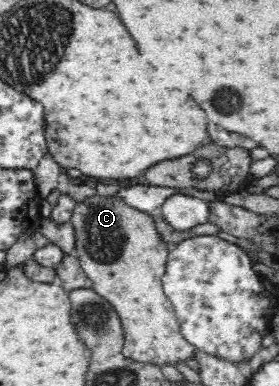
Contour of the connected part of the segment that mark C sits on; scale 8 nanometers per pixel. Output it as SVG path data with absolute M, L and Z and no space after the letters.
M93 195L74 206L71 222L75 227L76 258L82 269L92 280L93 290L109 301L120 319L121 344L123 354L136 362L162 366L175 365L194 356L194 348L182 334L179 321L170 300L163 291L162 275L171 245L160 238L156 230L154 214L142 212L124 202L120 196Z

